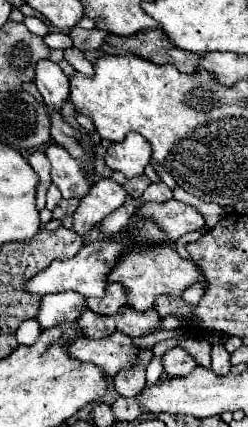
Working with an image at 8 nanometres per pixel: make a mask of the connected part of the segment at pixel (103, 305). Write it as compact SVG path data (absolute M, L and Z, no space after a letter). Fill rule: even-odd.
M108 284L102 298L88 298L86 306L96 314L114 314L126 304L126 292L122 284Z

